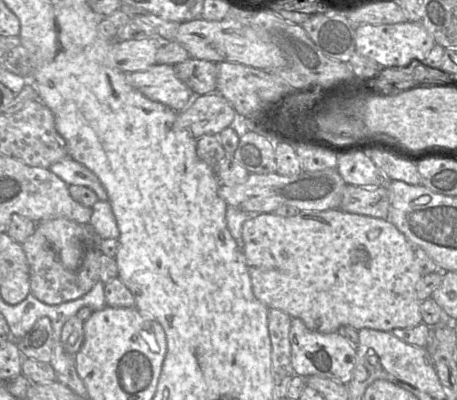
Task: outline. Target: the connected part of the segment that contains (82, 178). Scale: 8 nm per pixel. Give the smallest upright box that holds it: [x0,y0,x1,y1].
[49,156,108,201]

